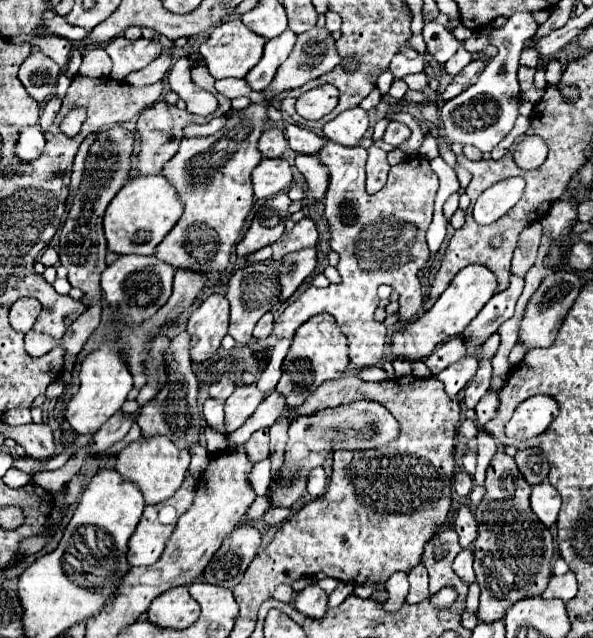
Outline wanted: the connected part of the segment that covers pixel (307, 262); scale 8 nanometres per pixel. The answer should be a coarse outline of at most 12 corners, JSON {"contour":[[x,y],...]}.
{"contour":[[315,248],[283,256],[277,264],[281,298],[289,298],[315,270]]}

